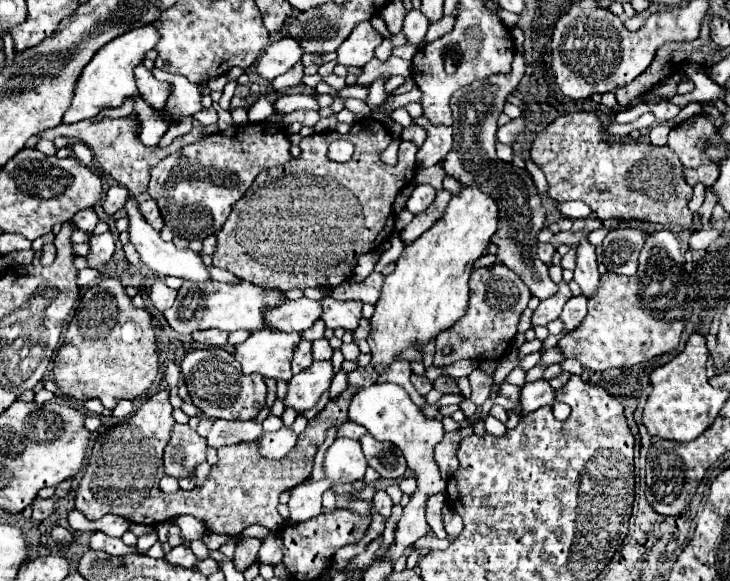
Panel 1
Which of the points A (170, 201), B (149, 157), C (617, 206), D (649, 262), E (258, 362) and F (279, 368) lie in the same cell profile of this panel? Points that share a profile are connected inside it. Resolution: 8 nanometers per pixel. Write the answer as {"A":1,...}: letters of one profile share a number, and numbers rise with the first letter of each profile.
{"A":1,"B":2,"C":3,"D":4,"E":5,"F":5}

